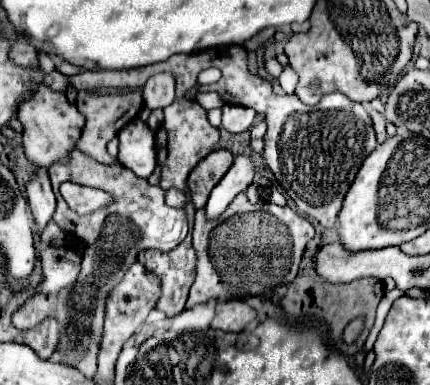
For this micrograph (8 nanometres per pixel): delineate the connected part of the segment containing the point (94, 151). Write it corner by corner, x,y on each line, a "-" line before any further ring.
81,90
81,92
77,94
77,102
75,102
75,104
77,104
79,112
87,118
85,128
83,128
83,136
77,140
75,148
81,150
83,154
91,156
93,160
101,162
101,164
119,164
117,158
109,156
109,152
107,152
107,142
117,136
119,130
115,128
115,122
117,122
121,116
125,116
133,106
137,108
137,112
141,110
141,106
143,106
141,90
131,90
131,92
127,92
127,94
95,94
95,92

